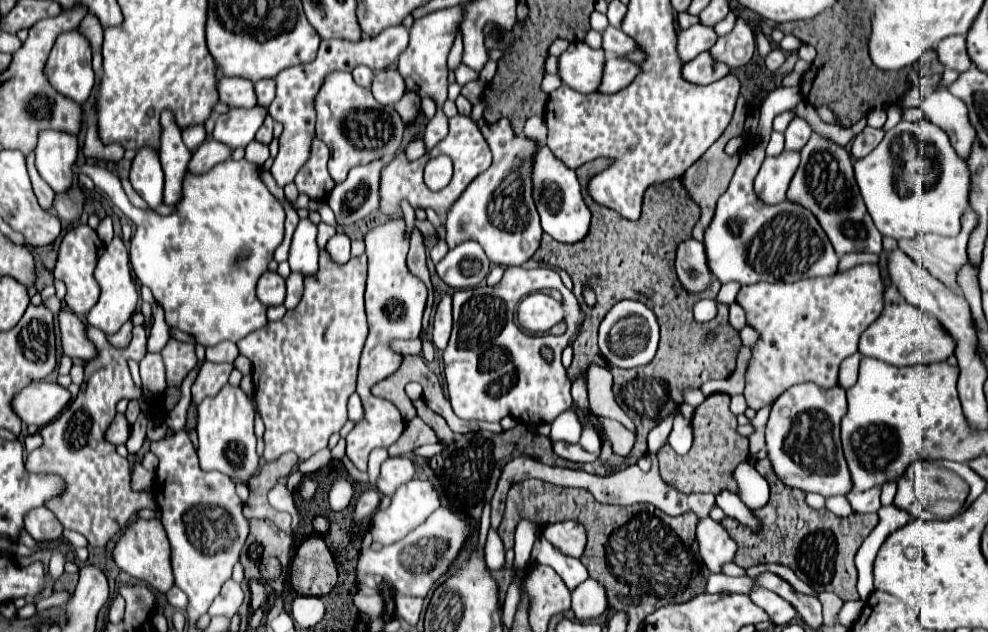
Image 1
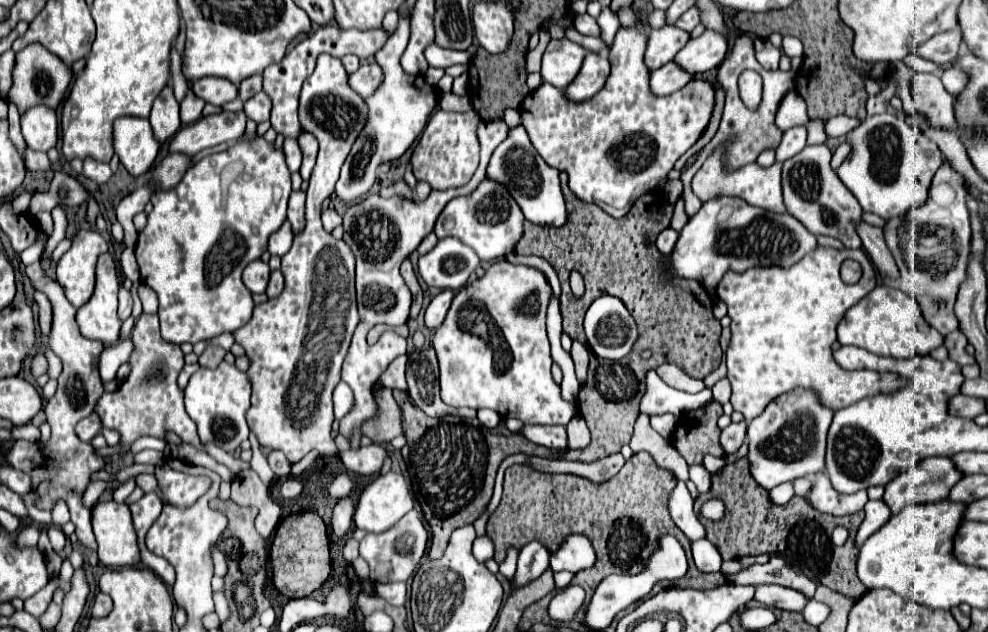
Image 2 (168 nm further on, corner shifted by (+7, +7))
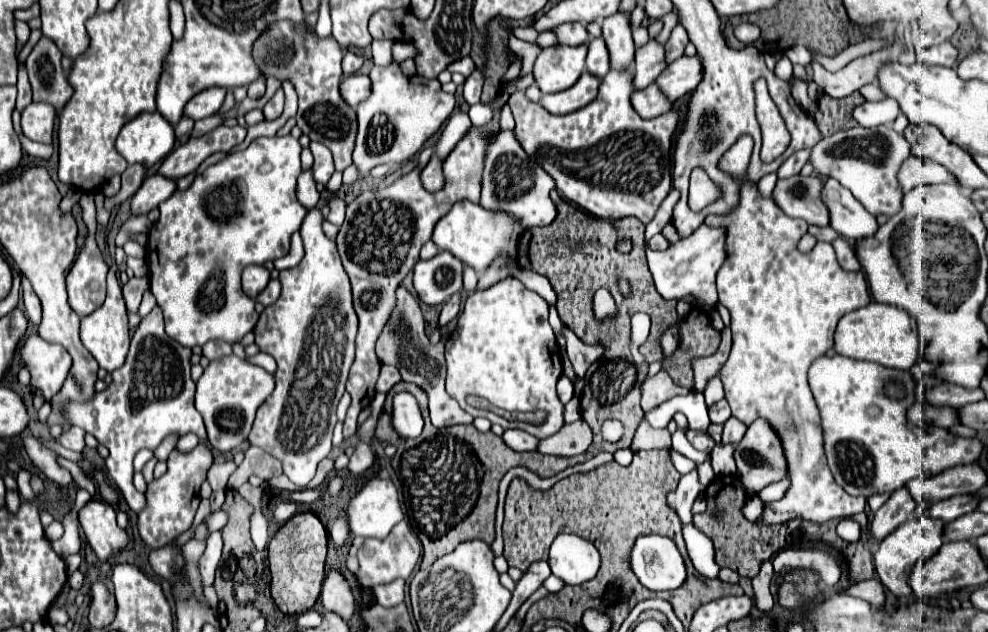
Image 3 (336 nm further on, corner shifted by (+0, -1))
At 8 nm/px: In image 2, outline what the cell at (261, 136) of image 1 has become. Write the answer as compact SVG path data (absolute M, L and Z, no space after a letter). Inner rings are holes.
M263 92L255 94L253 98L249 98L245 102L245 114L247 118L251 118L255 124L269 120L269 110L271 110L271 100L267 100L267 96Z

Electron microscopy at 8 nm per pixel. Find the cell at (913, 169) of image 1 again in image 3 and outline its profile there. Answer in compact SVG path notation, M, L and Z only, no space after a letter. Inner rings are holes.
M854 126L844 132L820 138L812 150L808 162L814 174L822 178L836 178L844 188L848 188L874 216L892 216L902 206L902 188L896 180L900 164L910 156L910 144L902 134L896 134L890 126L862 128Z

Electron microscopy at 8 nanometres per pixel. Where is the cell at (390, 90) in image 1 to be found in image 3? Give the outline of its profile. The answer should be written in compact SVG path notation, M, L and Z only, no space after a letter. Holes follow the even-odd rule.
M364 74L346 76L346 78L342 78L340 92L342 92L342 98L346 100L346 104L358 106L362 100L366 100L370 96L370 78Z

